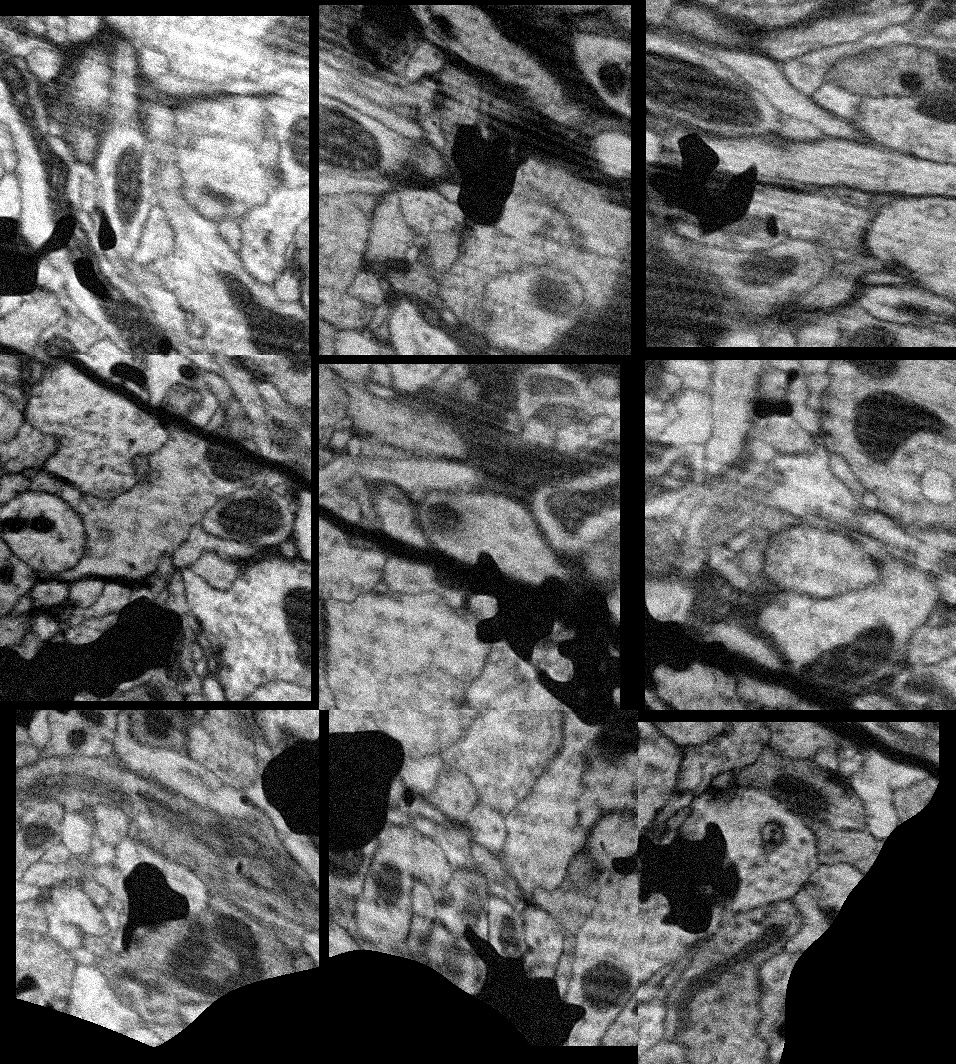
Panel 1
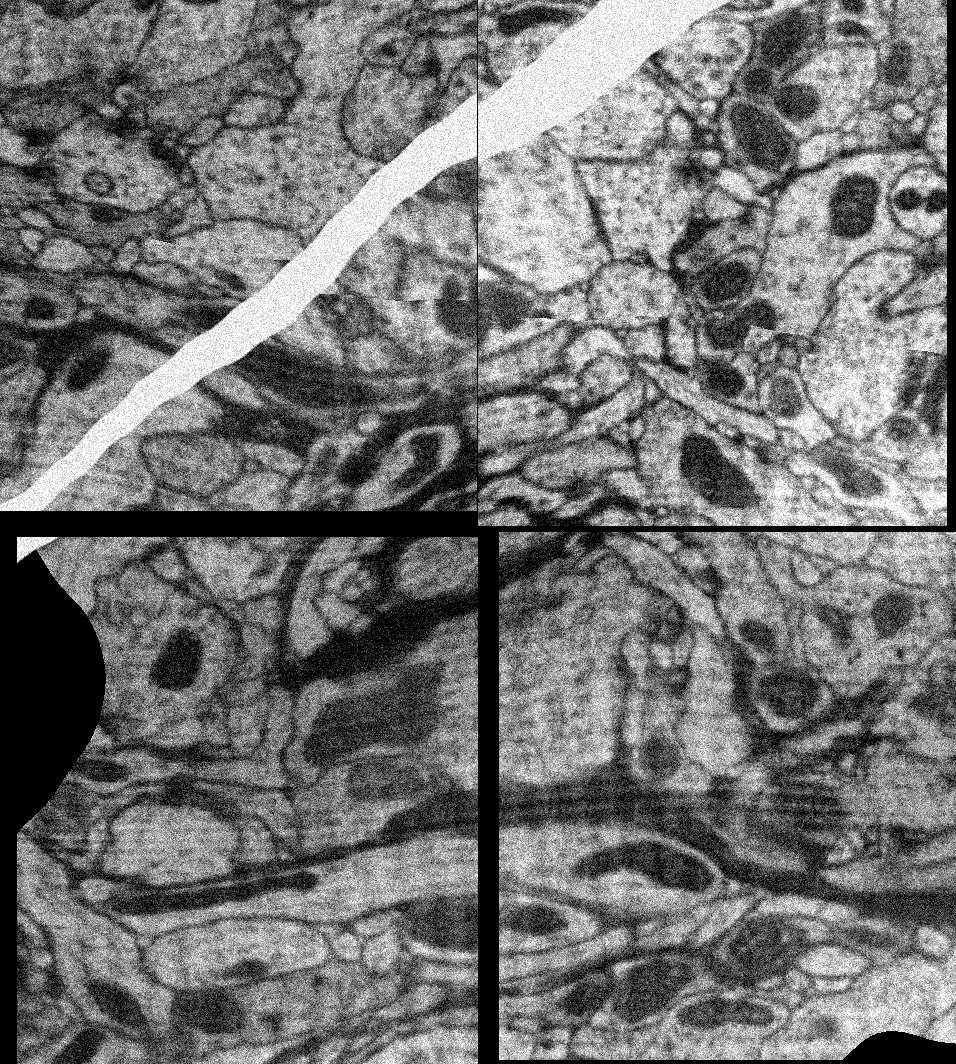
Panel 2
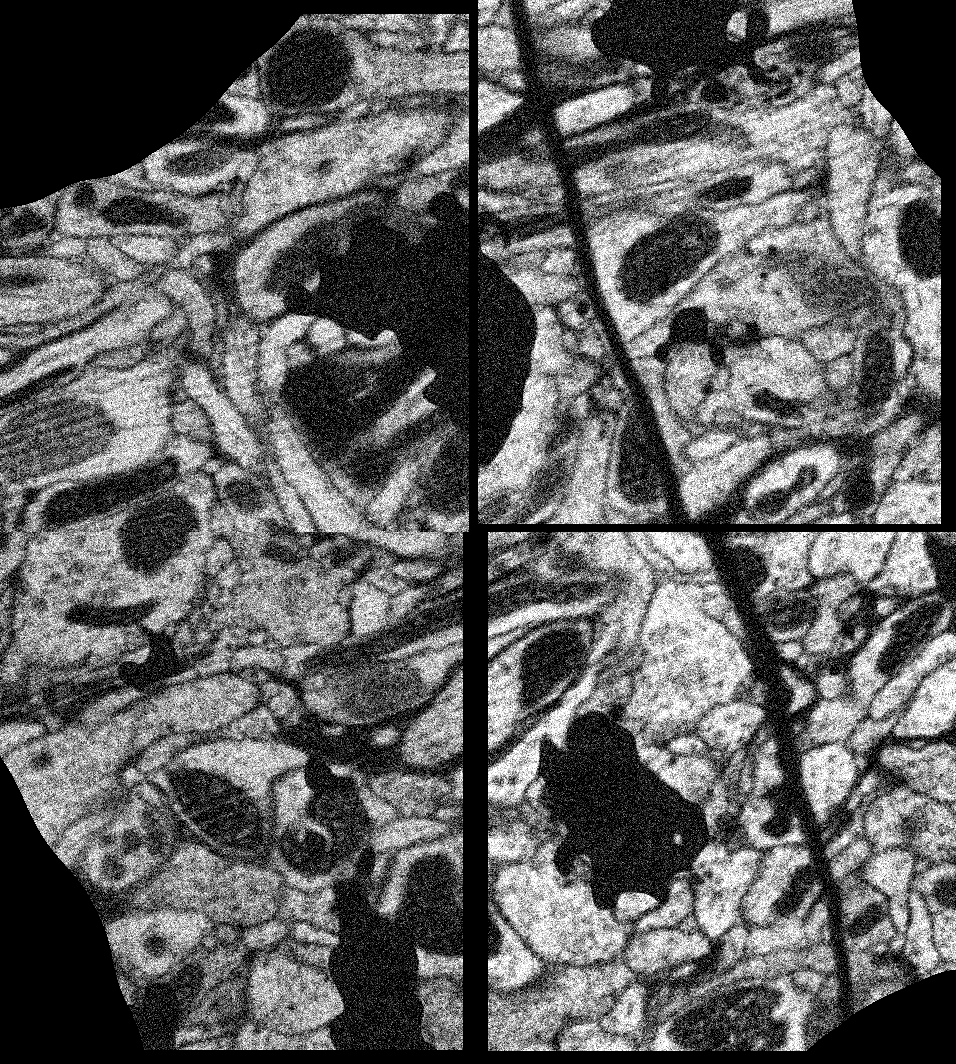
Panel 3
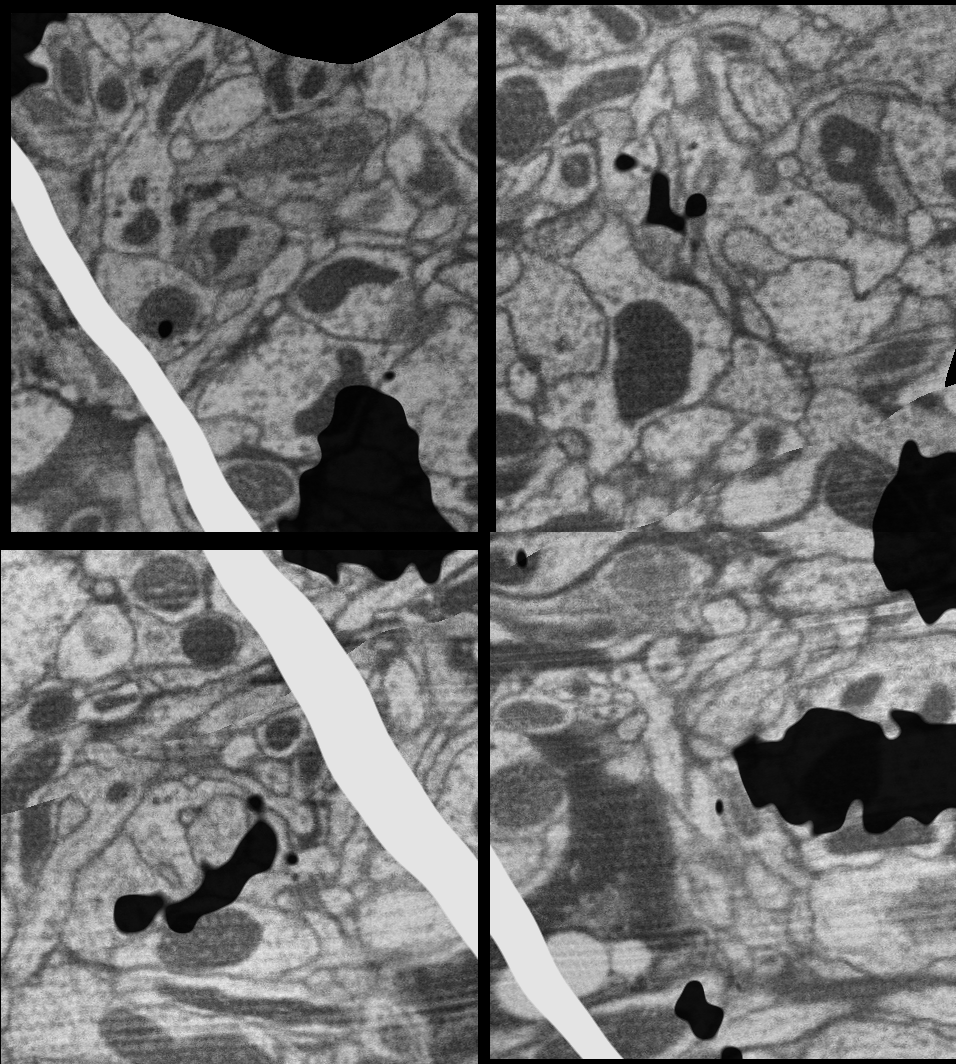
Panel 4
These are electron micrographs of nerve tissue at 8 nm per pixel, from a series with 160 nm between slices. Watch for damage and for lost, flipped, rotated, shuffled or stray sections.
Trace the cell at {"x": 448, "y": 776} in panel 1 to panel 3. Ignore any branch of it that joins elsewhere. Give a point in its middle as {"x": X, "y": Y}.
{"x": 656, "y": 950}

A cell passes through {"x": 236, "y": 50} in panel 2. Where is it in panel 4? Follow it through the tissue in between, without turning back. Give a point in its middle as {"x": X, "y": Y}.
{"x": 800, "y": 224}

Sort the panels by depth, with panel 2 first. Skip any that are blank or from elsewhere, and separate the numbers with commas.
2, 1, 4, 3

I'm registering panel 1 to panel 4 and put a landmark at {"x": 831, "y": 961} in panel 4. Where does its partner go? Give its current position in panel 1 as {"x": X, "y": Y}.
{"x": 901, "y": 201}

